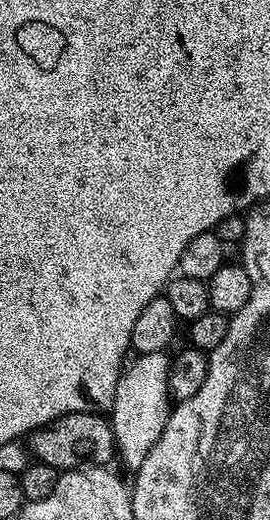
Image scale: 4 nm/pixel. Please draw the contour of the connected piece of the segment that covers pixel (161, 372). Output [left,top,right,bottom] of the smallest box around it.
[109,351,171,472]

